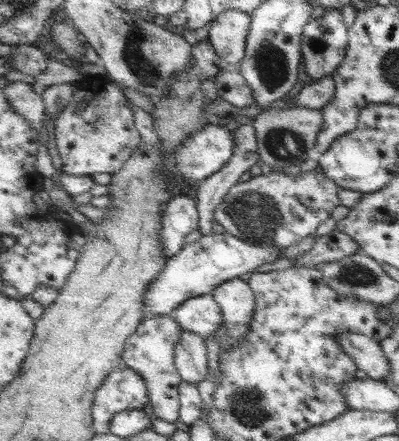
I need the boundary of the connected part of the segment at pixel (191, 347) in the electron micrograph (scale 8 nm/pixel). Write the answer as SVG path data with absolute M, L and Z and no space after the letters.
M182 331L182 339L176 345L176 365L184 383L198 385L200 381L206 381L210 373L206 339L192 331Z

